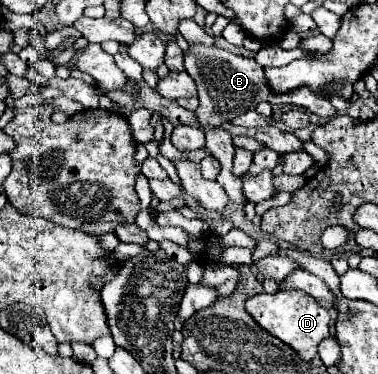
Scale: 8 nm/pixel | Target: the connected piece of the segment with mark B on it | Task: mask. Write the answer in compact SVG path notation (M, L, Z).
M190 43L190 49L184 51L184 69L196 81L196 87L198 87L200 105L194 113L196 113L196 119L200 121L200 125L202 125L202 131L206 133L206 151L222 163L222 171L220 171L216 181L224 187L228 197L236 203L246 203L246 197L242 195L240 177L230 173L234 145L232 145L232 135L228 135L224 129L220 129L220 125L224 121L230 121L236 115L240 115L242 107L256 107L260 101L298 105L298 107L304 107L306 111L310 111L314 115L320 115L320 117L334 117L336 115L336 109L330 105L330 99L326 95L320 95L320 93L308 89L308 87L294 89L292 93L272 93L272 89L268 89L268 81L264 77L264 67L262 65L258 65L250 57L234 55L234 53L218 49L214 45L208 47L208 45L202 45L202 43Z

